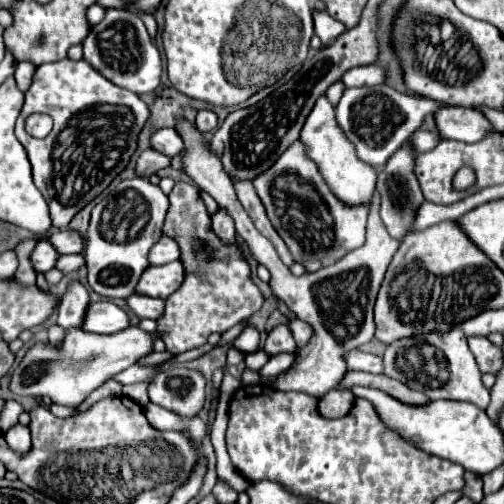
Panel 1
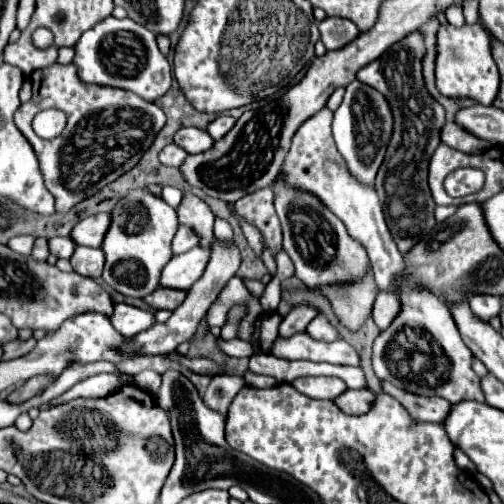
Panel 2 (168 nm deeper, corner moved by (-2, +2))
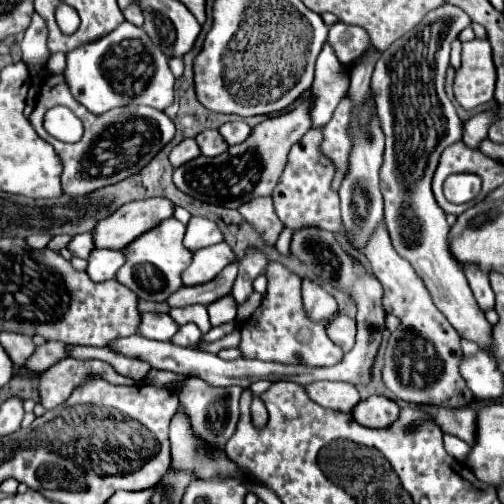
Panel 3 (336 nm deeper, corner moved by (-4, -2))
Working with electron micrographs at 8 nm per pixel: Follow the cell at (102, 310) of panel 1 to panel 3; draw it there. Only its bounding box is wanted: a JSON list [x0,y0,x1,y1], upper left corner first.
[138,312,178,342]

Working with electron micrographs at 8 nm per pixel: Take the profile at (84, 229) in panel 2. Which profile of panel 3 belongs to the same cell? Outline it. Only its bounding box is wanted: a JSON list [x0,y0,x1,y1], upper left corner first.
[94,198,174,248]

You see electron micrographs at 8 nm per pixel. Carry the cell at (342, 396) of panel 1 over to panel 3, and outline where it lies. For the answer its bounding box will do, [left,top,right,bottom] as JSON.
[352,396,398,428]

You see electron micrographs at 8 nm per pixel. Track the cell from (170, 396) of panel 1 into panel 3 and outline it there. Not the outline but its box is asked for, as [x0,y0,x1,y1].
[170,404,252,486]

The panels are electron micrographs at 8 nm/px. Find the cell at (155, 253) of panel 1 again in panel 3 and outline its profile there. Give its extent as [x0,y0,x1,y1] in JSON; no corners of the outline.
[184,218,224,252]

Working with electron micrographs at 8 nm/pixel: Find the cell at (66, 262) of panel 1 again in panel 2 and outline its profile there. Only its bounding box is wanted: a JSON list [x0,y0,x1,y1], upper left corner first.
[70,246,104,278]

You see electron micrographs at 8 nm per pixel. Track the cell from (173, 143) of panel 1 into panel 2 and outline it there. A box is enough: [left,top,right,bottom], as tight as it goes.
[174,126,214,154]

